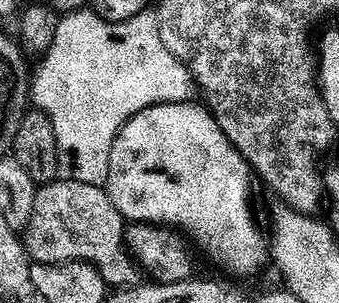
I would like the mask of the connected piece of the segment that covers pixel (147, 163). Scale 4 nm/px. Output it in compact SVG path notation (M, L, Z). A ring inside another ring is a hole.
M212 111L201 115L201 119L173 119L173 123L133 123L127 120L120 129L117 130L115 141L111 145L109 154L109 168L107 169L107 181L105 182L105 192L109 194L109 199L115 205L115 209L121 218L134 223L152 223L160 225L166 229L176 229L178 232L190 235L203 250L209 254L209 259L213 263L218 263L225 271L230 271L233 275L257 275L268 264L271 259L271 247L267 242L267 235L257 228L257 223L253 220L253 207L249 204L249 175L251 179L251 168L249 162L231 145L231 141L219 129L217 123L209 123L209 118L213 116Z

